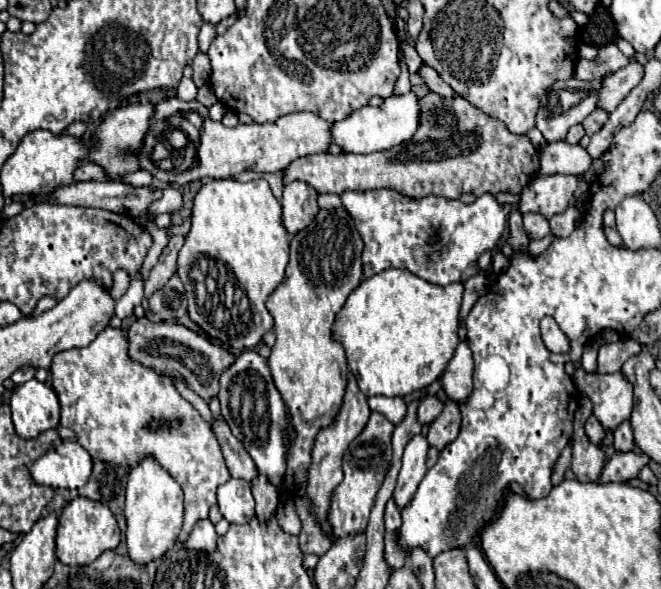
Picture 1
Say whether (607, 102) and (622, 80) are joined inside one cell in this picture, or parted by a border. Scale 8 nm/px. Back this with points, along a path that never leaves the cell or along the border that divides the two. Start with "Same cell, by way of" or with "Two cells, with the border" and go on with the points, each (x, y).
Same cell, by way of (618, 89)

